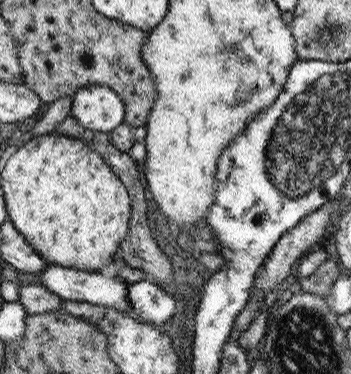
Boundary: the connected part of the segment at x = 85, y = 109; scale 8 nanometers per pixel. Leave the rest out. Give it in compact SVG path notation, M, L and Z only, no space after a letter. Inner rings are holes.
M90 84L78 88L71 96L71 115L84 128L108 134L125 122L126 105L115 89L108 85Z

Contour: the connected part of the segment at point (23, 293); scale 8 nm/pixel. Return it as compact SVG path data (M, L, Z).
M37 282L20 287L20 300L29 315L40 315L62 311L63 298L48 291L48 288Z

